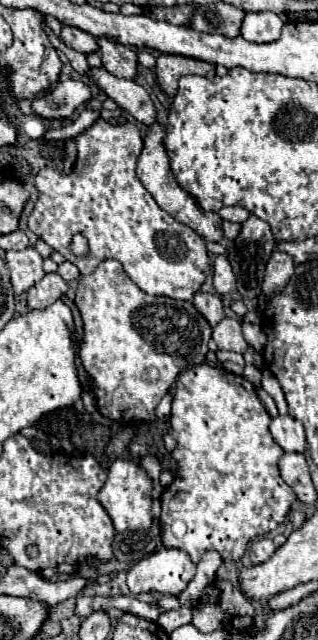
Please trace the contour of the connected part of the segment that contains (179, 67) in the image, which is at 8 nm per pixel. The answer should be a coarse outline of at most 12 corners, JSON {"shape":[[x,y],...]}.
{"shape":[[161,53],[157,81],[173,97],[183,75],[215,77],[215,67],[193,57]]}

